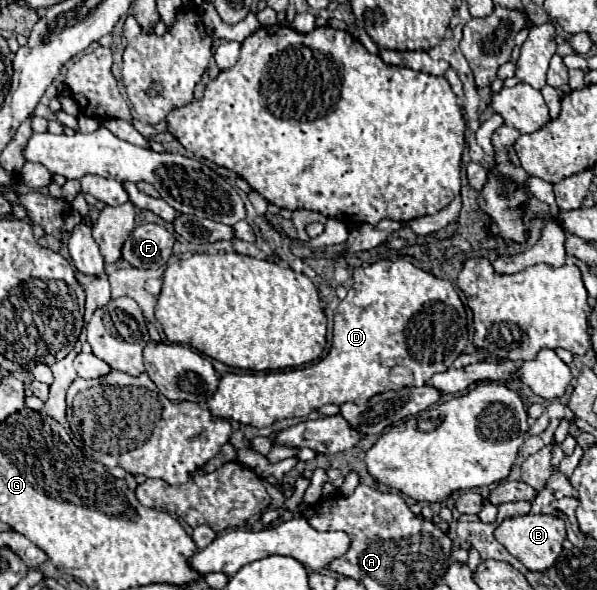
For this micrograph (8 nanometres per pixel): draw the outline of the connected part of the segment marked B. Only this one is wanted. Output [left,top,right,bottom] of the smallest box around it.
[494,515,566,571]

